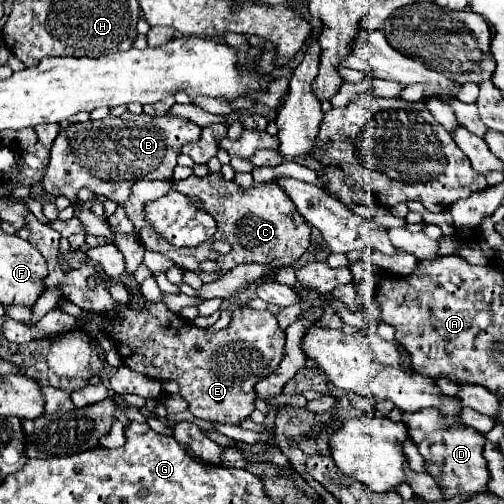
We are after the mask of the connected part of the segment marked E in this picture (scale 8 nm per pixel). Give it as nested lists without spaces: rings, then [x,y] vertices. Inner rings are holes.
[[[128,289],[132,301],[122,303],[114,313],[104,313],[104,329],[106,335],[116,341],[120,359],[124,365],[128,365],[132,371],[138,371],[146,377],[160,379],[160,381],[176,381],[180,385],[180,395],[188,401],[190,411],[208,421],[208,423],[232,423],[238,425],[242,419],[248,419],[254,407],[254,385],[266,377],[272,375],[284,355],[284,341],[286,335],[280,331],[276,317],[270,311],[256,311],[250,307],[234,307],[232,309],[232,321],[226,329],[220,329],[216,333],[210,333],[206,329],[188,325],[180,315],[172,313],[162,301],[152,303],[146,301],[146,297],[138,289]]]

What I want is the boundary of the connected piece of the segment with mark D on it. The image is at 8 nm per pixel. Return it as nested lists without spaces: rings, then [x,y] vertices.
[[[420,411],[404,417],[410,427],[408,433],[416,441],[418,451],[426,461],[428,473],[436,479],[442,489],[442,499],[488,493],[490,473],[482,457],[482,449],[486,443],[482,433],[470,427],[442,427],[442,415],[438,415],[438,411]]]

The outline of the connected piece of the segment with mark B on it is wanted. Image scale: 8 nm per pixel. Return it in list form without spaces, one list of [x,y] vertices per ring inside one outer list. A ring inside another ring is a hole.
[[[124,113],[122,117],[68,125],[52,145],[42,185],[50,195],[64,195],[72,203],[82,187],[108,199],[126,199],[138,179],[172,179],[182,145],[198,141],[200,133],[202,129],[188,119],[174,115],[150,117],[144,113]]]

